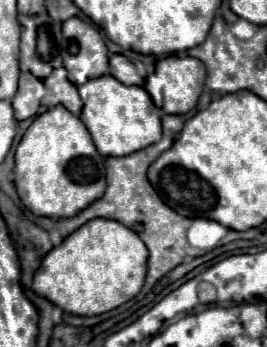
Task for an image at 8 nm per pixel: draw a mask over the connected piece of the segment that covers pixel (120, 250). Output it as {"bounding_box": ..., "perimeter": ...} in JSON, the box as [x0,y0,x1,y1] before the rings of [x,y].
{"bounding_box":[33,219,147,315],"perimeter":[[[91,219],[43,257],[33,277],[33,291],[65,313],[101,315],[133,299],[147,275],[147,247],[135,231],[111,219]]]}

